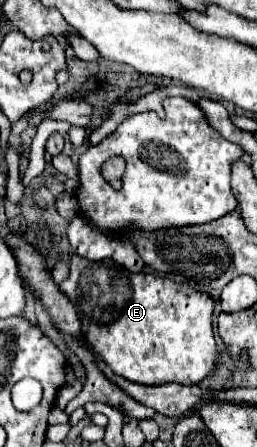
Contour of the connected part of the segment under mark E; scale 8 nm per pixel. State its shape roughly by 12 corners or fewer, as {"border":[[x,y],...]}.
{"border":[[72,255],[60,289],[116,375],[194,385],[214,301]]}

